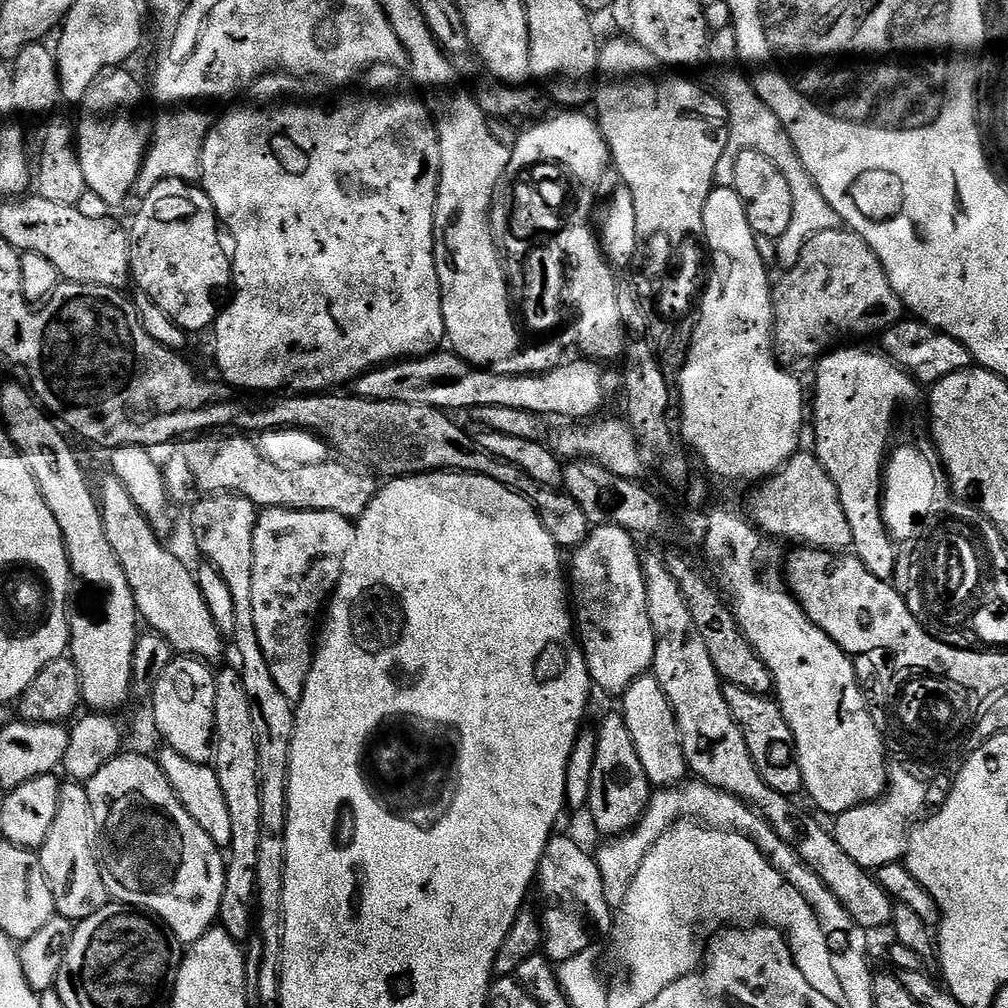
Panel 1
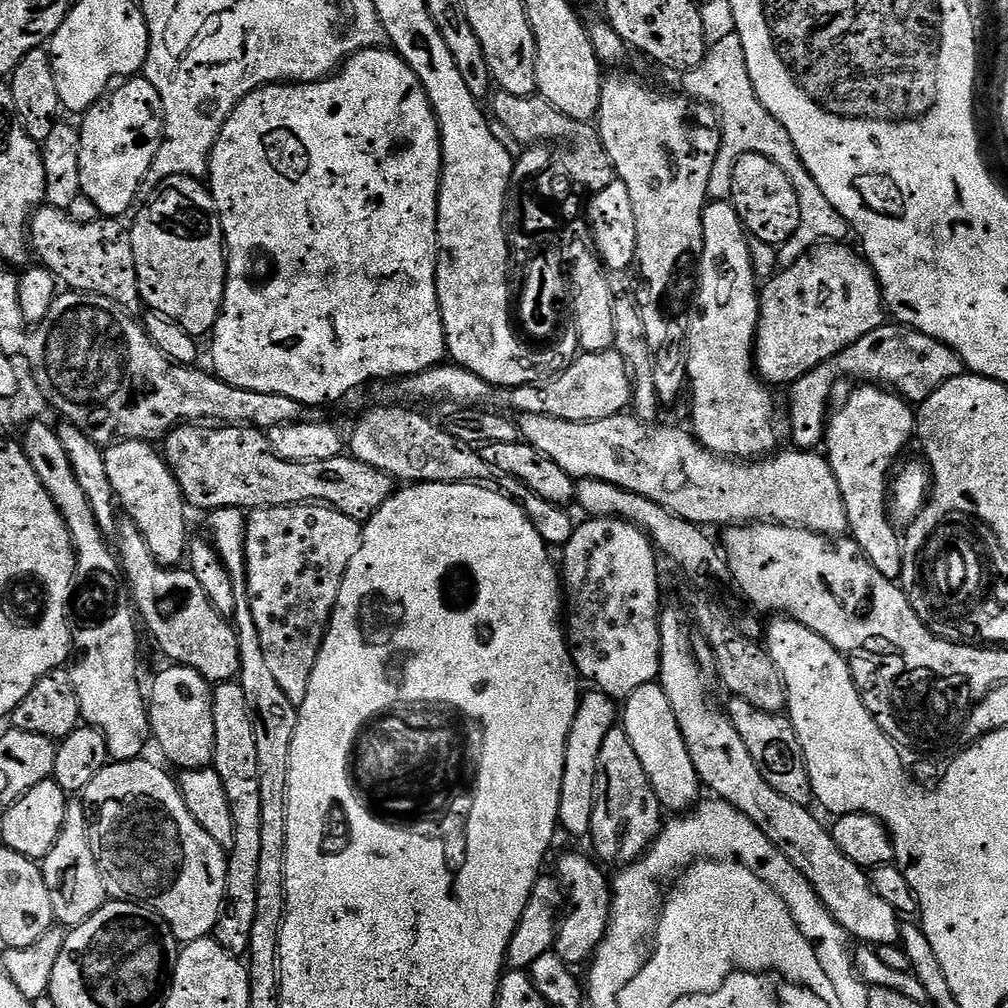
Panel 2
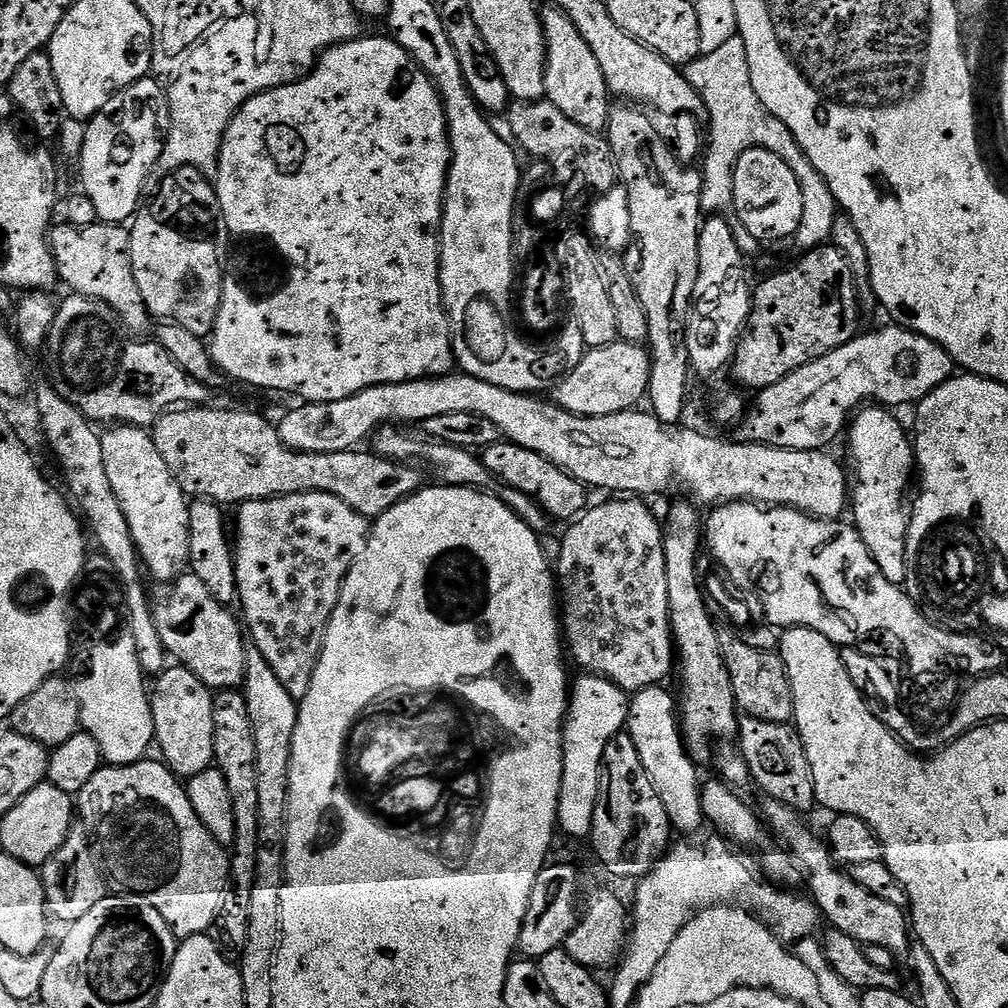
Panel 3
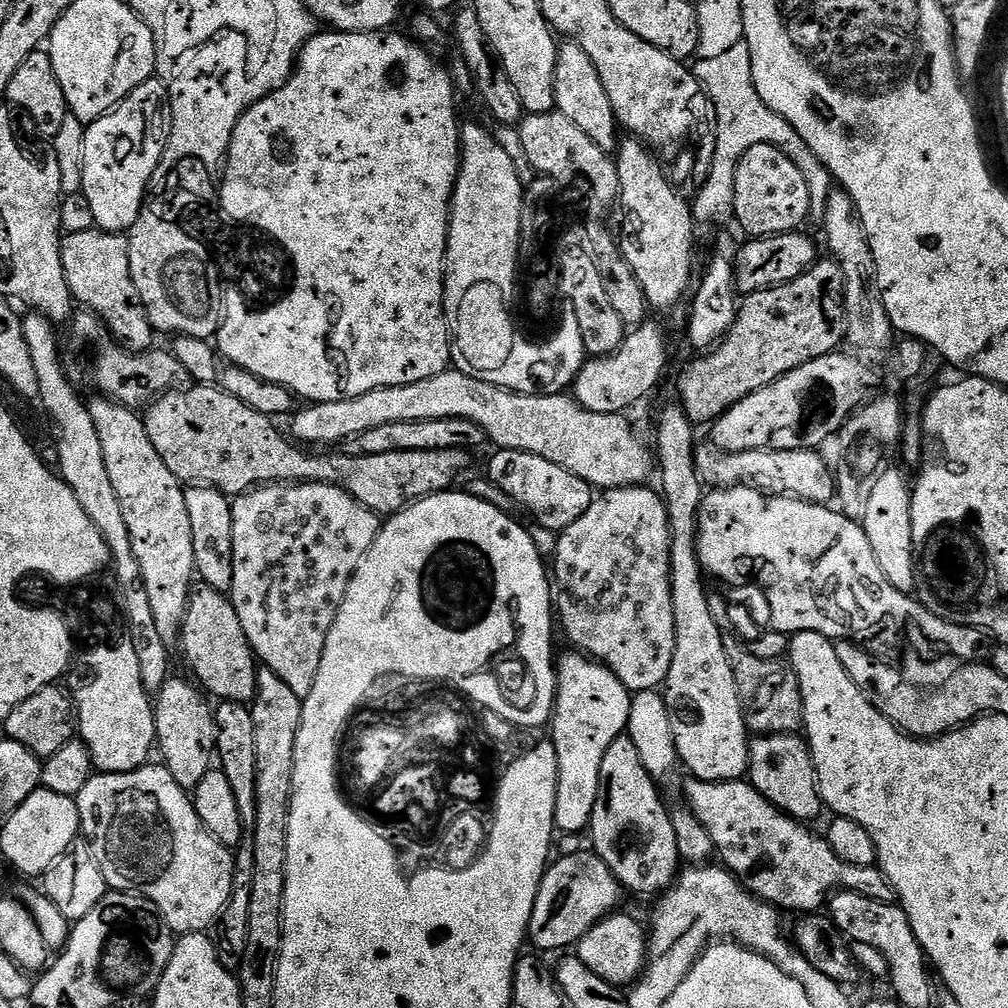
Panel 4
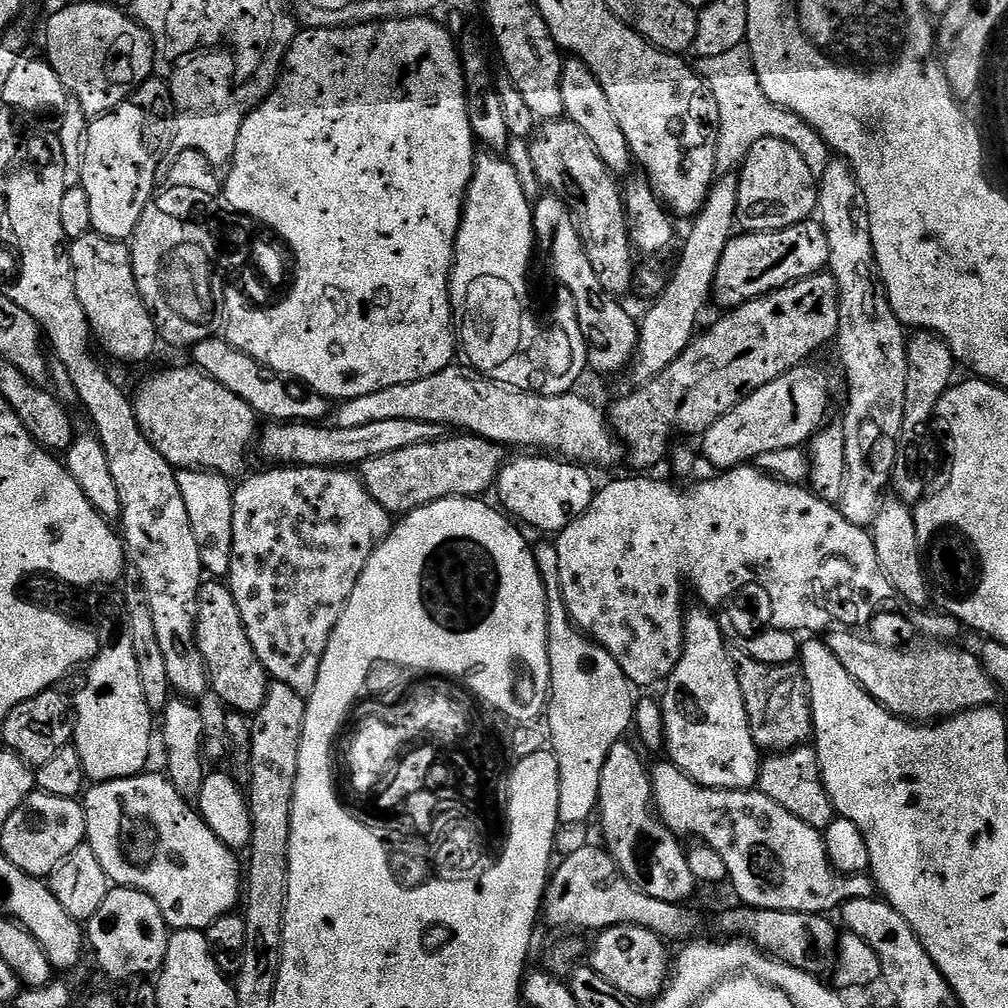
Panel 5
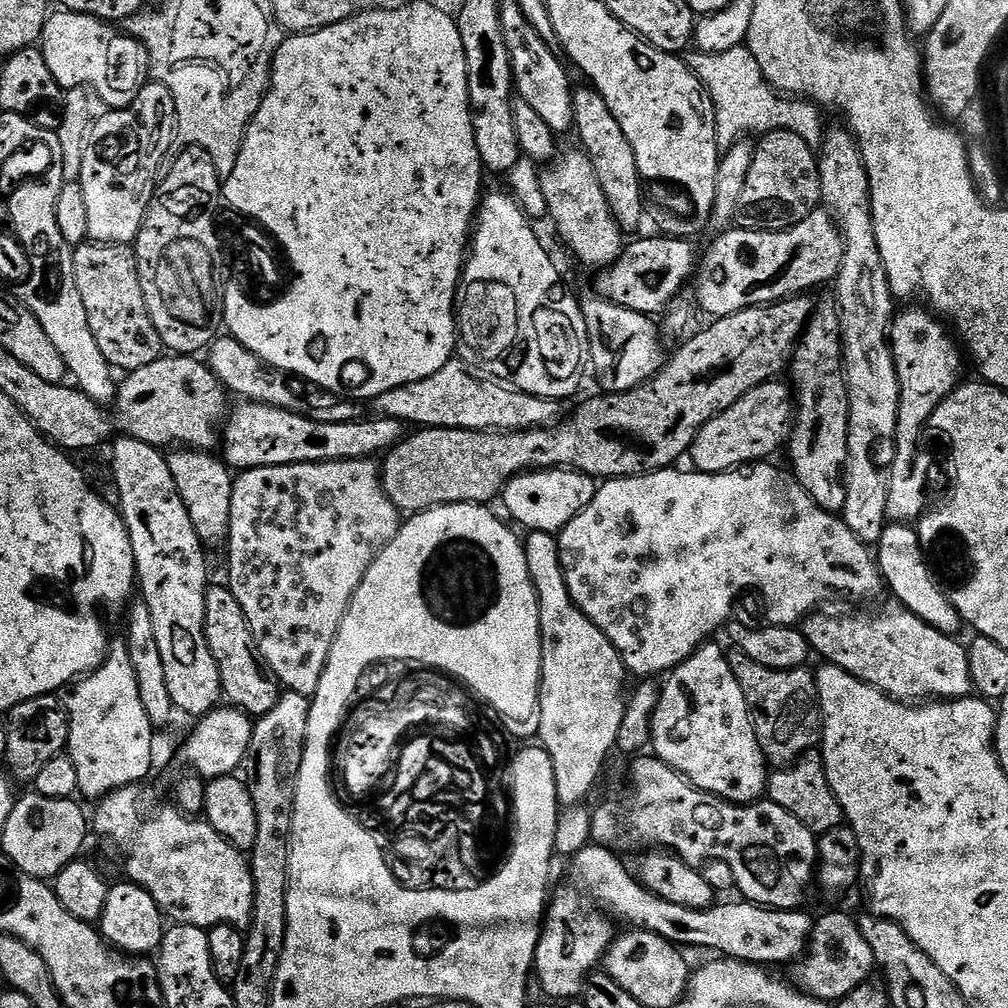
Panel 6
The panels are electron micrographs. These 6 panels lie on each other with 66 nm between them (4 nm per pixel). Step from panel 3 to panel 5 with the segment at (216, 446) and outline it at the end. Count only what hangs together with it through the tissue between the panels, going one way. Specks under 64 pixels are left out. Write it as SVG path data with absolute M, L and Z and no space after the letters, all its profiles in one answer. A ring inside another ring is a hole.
M187 367L156 372L136 396L134 392L132 409L136 411L138 426L150 446L173 468L239 477L248 464L248 451L253 451L258 440L256 412L238 394L230 394L222 382L214 382L198 367ZM448 434L442 440L434 442L422 442L418 446L406 446L406 450L390 450L390 454L382 454L382 458L370 458L365 464L359 465L358 476L362 481L364 488L370 494L370 498L374 498L374 502L378 502L378 506L382 506L389 514L407 514L418 510L427 504L433 504L439 500L450 500L453 498L480 498L485 494L484 491L491 489L495 485L496 480L500 476L500 467L506 462L505 449L501 445L493 444L491 440L483 440L480 436L471 434Z

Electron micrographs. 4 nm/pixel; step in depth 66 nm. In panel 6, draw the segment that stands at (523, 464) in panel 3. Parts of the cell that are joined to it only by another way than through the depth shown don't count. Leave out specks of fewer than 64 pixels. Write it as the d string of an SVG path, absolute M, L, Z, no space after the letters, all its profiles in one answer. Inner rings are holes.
M542 468L535 472L523 472L514 477L502 493L504 508L528 532L550 532L558 534L594 498L598 484L585 472L577 472L567 468Z

